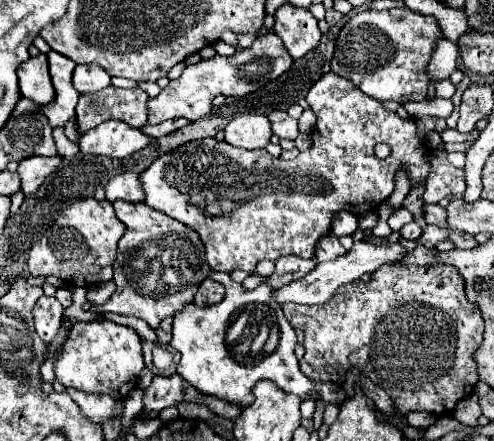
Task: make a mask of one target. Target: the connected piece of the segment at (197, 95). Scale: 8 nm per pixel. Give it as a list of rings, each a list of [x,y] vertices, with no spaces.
[[[274,34],[256,38],[250,48],[240,48],[232,56],[216,54],[214,58],[200,60],[198,64],[186,66],[182,70],[180,78],[170,80],[170,84],[158,96],[148,98],[146,124],[160,124],[160,122],[172,120],[172,118],[186,118],[190,122],[200,120],[200,116],[210,114],[212,100],[218,94],[242,98],[254,90],[260,90],[268,82],[276,80],[290,66],[292,66],[292,60],[290,60],[290,56],[286,56],[286,48],[282,48],[282,42]]]

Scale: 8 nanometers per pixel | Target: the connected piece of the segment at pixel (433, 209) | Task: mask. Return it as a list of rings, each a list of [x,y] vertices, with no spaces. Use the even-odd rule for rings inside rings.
[[[426,204],[426,206],[424,206],[424,212],[426,212],[426,222],[428,222],[428,224],[446,228],[446,222],[448,222],[448,212],[446,212],[446,208],[442,208],[442,206],[438,206],[438,204]]]

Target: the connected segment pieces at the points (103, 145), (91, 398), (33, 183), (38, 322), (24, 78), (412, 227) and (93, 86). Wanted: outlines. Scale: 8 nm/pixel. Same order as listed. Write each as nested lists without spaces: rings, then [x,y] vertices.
[[[110,120],[80,136],[80,152],[124,158],[134,154],[136,150],[146,148],[150,142],[152,136],[144,134],[140,128],[132,128],[118,120]]]
[[[70,388],[66,392],[80,406],[82,414],[88,420],[94,420],[94,422],[102,424],[104,420],[114,420],[122,412],[122,404],[116,402],[114,398],[106,396],[106,394],[86,394],[86,392],[80,392],[76,388]]]
[[[30,156],[24,158],[22,162],[18,162],[18,174],[22,178],[22,190],[26,196],[30,196],[30,192],[34,192],[36,188],[40,188],[40,184],[54,172],[54,168],[58,168],[58,164],[62,162],[60,156],[54,158],[44,158],[44,156]]]
[[[42,296],[38,298],[32,314],[34,314],[34,326],[38,336],[44,342],[54,340],[54,336],[60,330],[60,320],[62,320],[62,304],[54,296]]]
[[[38,54],[34,58],[28,58],[22,62],[16,70],[20,92],[24,98],[36,102],[36,104],[48,104],[48,100],[54,100],[54,88],[48,74],[48,58],[46,54]]]
[[[410,222],[410,224],[406,224],[406,226],[400,228],[402,240],[418,240],[420,234],[422,234],[422,228],[416,222]]]
[[[76,66],[74,68],[74,88],[78,92],[98,92],[110,86],[110,76],[100,66]]]

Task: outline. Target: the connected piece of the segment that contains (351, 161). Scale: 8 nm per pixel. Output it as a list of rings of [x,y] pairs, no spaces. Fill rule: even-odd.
[[[334,72],[324,74],[310,88],[306,102],[318,118],[312,134],[312,146],[290,162],[272,158],[266,150],[240,150],[226,142],[218,142],[216,138],[204,138],[184,144],[174,152],[162,154],[146,172],[140,174],[146,192],[146,204],[196,230],[206,248],[206,262],[210,268],[220,272],[244,270],[252,274],[256,264],[264,258],[278,260],[290,254],[314,258],[318,240],[330,232],[332,216],[340,210],[362,216],[364,212],[378,208],[380,202],[394,192],[398,168],[406,170],[410,186],[426,182],[426,176],[430,174],[432,152],[418,138],[416,122],[412,118],[400,118],[396,112],[388,112],[378,100],[366,96],[354,84],[350,84],[350,80]],[[380,142],[390,146],[390,156],[376,158],[374,146]],[[206,192],[210,192],[208,200],[204,196]]]

